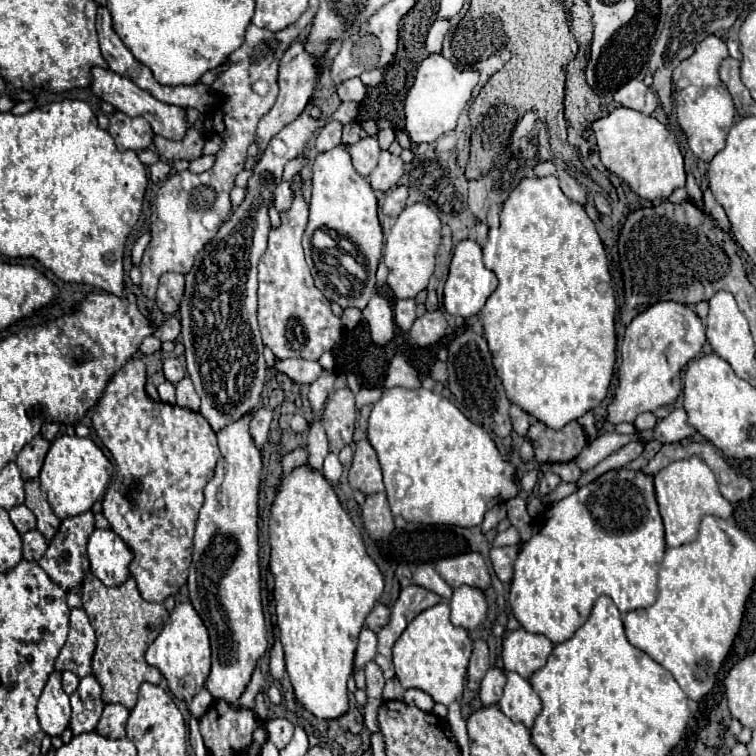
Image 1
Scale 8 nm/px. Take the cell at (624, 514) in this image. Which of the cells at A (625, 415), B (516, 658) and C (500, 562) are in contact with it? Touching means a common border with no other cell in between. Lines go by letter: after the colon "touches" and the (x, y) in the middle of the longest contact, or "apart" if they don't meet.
A: apart
B: touches (538, 633)
C: touches (513, 563)

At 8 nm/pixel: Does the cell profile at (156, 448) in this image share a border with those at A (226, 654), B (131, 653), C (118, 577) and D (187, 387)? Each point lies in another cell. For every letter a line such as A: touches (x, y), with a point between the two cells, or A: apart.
A: touches (201, 505)
B: touches (140, 592)
C: touches (127, 546)
D: touches (186, 407)

